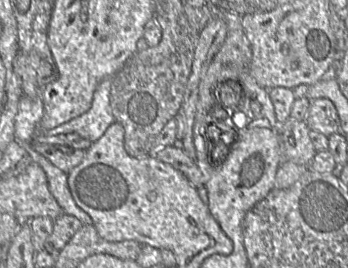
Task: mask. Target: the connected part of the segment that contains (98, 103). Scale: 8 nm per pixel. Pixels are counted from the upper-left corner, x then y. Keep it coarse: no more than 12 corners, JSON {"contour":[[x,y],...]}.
{"contour":[[112,78],[98,84],[88,111],[43,134],[98,140],[116,121]]}

